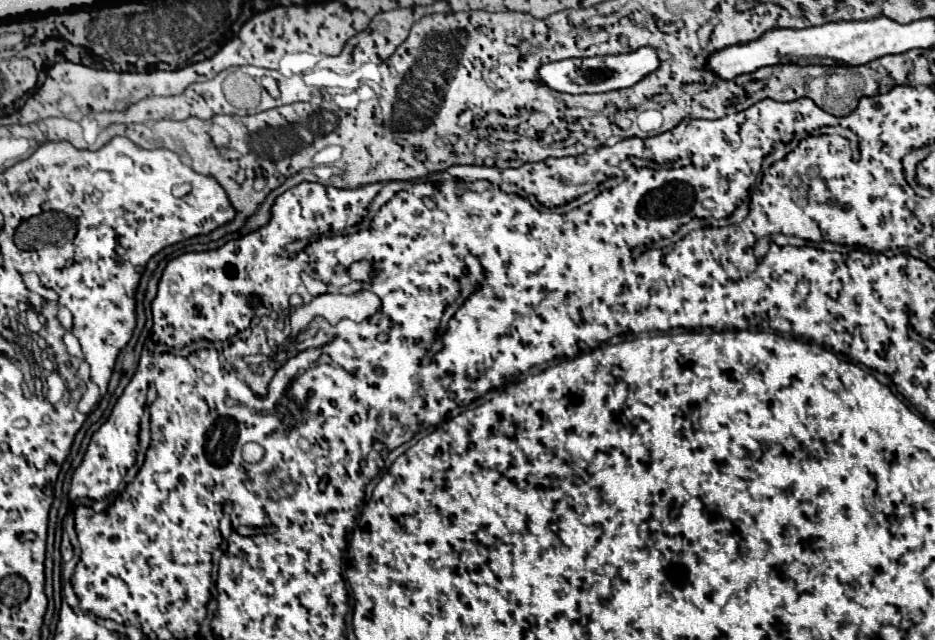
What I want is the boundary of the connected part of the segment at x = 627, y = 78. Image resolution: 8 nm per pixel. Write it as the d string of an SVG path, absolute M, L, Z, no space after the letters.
M640 47L630 53L618 55L600 55L600 57L586 57L586 59L564 59L556 63L548 63L540 67L540 79L556 91L564 93L606 93L624 87L632 87L642 81L646 75L654 73L660 67L660 55L654 47Z

